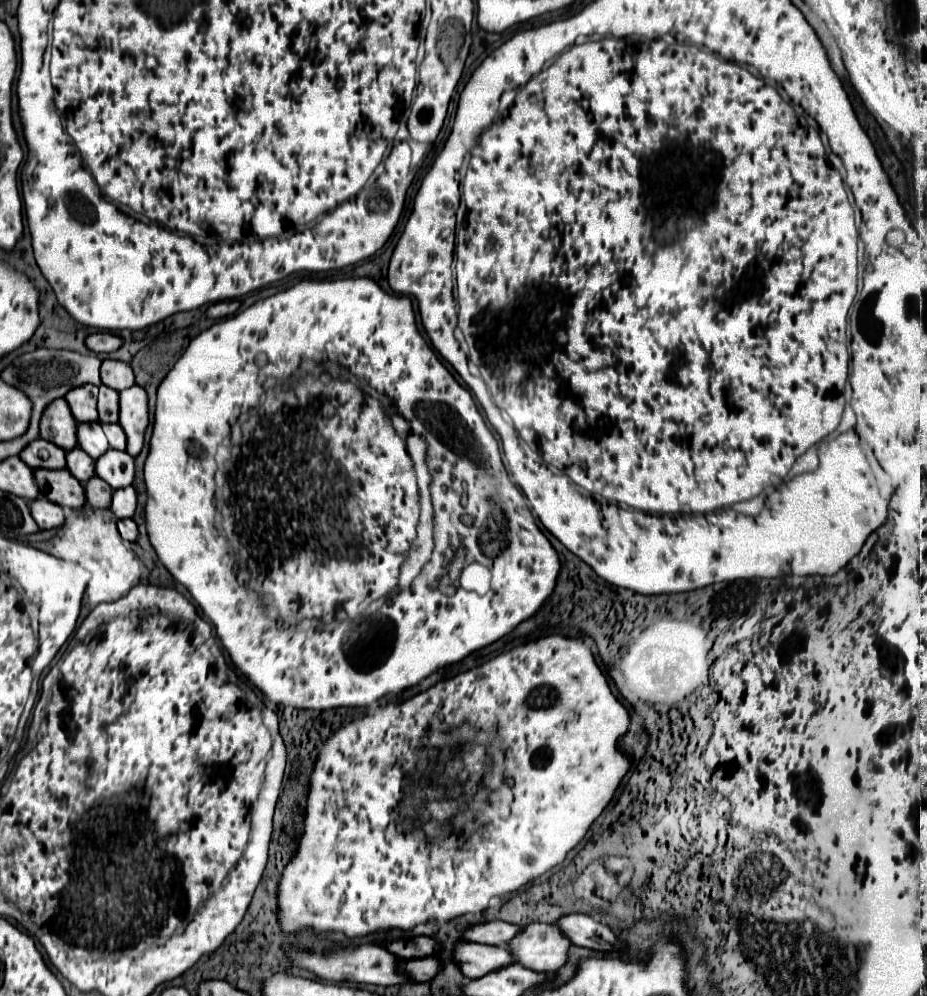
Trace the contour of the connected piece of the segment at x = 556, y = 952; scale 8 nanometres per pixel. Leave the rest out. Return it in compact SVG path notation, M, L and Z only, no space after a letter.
M529 924L523 928L517 942L509 948L517 962L537 972L557 972L567 958L573 942L557 924Z

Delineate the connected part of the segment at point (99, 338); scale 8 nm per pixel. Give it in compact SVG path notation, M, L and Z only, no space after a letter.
M95 332L87 338L87 348L93 352L115 352L123 346L123 338L111 332Z

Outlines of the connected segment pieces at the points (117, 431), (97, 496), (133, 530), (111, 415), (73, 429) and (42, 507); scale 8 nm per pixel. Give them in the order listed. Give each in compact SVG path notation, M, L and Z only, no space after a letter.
M103 424L103 432L105 432L111 448L125 450L127 438L125 438L125 432L123 432L123 428L119 424Z
M97 476L85 484L85 494L87 494L87 504L93 508L109 508L111 506L113 488Z
M119 520L119 532L121 532L121 538L127 542L135 542L139 536L137 524L133 520Z
M101 386L97 408L101 422L119 422L119 392L109 386Z
M55 400L45 408L41 418L41 438L55 442L67 452L77 448L77 420L65 400Z
M43 496L37 502L31 502L31 514L35 522L39 524L41 530L51 530L51 528L61 528L65 522L63 508L45 500Z

